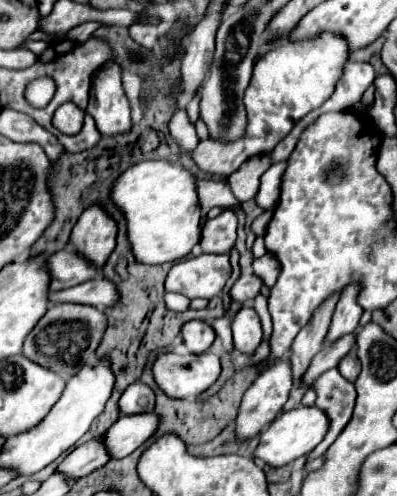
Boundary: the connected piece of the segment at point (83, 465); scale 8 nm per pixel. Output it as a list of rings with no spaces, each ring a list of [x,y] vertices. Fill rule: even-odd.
[[[95,438],[77,446],[71,454],[67,454],[55,472],[67,472],[67,476],[75,476],[79,480],[87,476],[89,472],[105,466],[107,460],[109,456],[107,456],[105,446],[101,444],[99,438]]]

